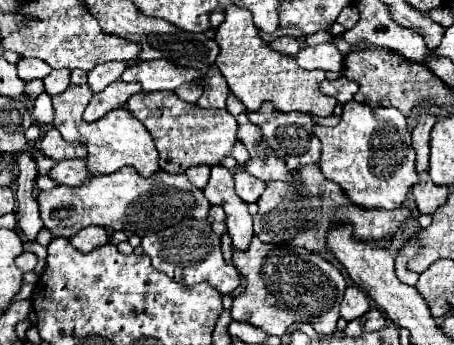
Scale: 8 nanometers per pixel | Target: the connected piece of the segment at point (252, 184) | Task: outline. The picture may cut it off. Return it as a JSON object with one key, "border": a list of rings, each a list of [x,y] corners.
{"border":[[[238,170],[234,174],[234,182],[236,182],[236,194],[244,200],[244,202],[258,202],[258,196],[262,196],[266,184],[254,176],[250,176],[244,170]]]}

